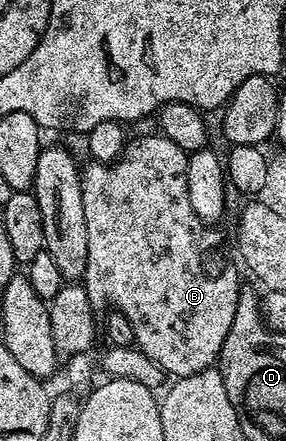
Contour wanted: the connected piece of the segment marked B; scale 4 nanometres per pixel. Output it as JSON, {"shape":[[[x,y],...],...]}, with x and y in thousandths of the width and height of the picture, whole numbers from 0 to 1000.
{"shape":[[[570,306],[545,311],[490,311],[479,320],[451,317],[434,331],[434,345],[399,365],[357,367],[311,363],[280,385],[287,415],[287,469],[301,478],[301,551],[308,553],[308,603],[287,630],[301,669],[315,669],[325,703],[374,703],[388,696],[402,707],[441,714],[455,723],[455,741],[469,741],[472,789],[493,791],[552,832],[573,837],[577,848],[605,857],[661,855],[710,837],[745,834],[769,816],[776,778],[790,778],[790,760],[804,753],[804,732],[818,732],[818,705],[832,705],[832,678],[846,662],[839,619],[829,594],[783,576],[783,556],[752,528],[745,512],[692,497],[678,488],[678,469],[664,469],[664,433],[650,433],[650,379],[657,347],[622,333],[594,313]]]}

